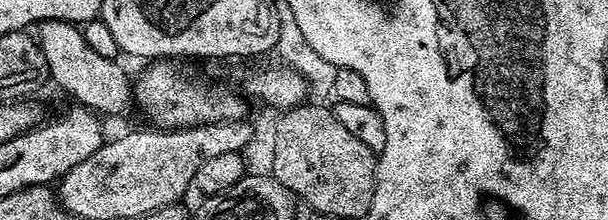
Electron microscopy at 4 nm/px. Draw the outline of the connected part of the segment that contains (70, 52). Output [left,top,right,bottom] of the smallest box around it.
[37,20,133,116]

